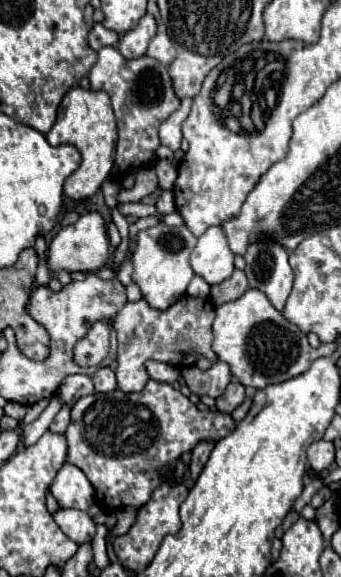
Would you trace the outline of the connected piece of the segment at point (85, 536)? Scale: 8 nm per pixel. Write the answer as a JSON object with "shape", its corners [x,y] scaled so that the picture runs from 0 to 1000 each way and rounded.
{"shape":[[[176,880],[158,891],[164,908],[176,912],[176,919],[217,936],[223,943],[246,943],[246,939],[270,939],[276,925],[282,925],[282,908],[276,901],[240,887],[240,884],[217,884],[217,880]]]}

